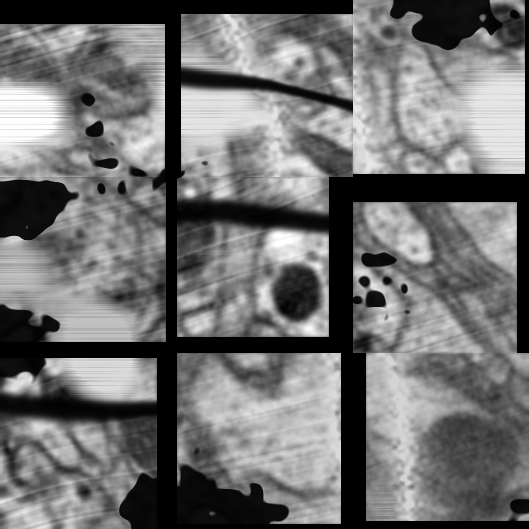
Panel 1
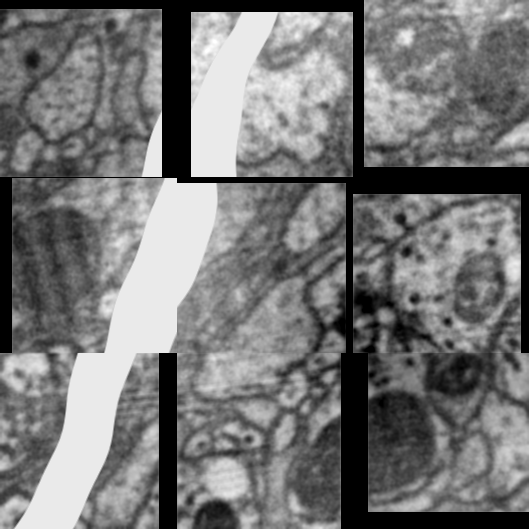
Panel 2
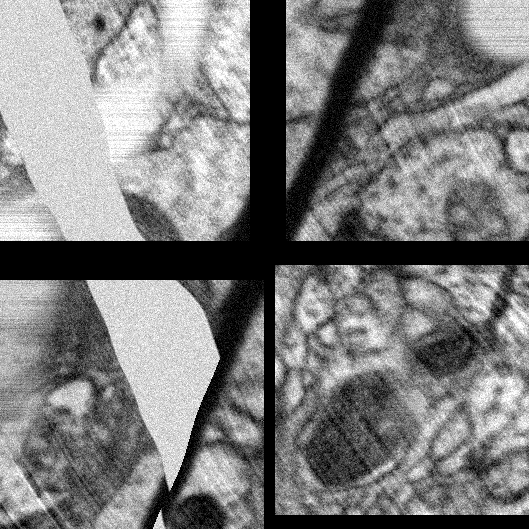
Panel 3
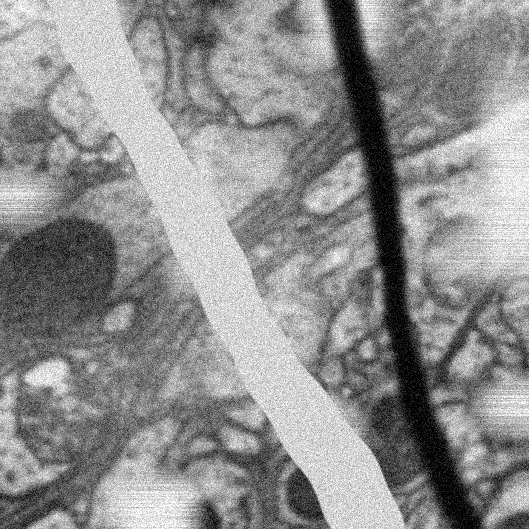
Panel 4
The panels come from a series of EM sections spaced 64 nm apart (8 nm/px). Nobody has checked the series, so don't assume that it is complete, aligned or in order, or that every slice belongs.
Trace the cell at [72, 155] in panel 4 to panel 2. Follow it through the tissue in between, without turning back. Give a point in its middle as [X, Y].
[24, 159]

